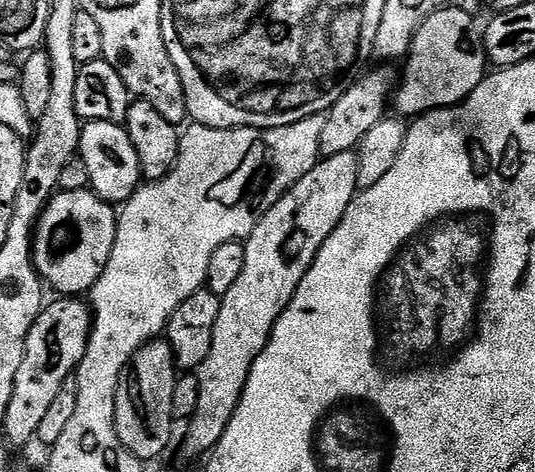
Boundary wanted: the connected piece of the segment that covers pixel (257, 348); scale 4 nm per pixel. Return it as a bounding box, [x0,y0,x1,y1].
[184,152,360,456]

